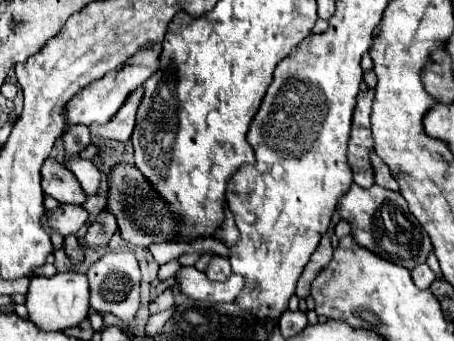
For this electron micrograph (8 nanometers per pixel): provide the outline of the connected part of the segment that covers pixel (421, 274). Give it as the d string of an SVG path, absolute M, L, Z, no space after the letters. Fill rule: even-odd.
M417 265L417 269L411 271L411 277L413 277L413 283L415 283L419 289L429 289L429 285L431 285L433 279L435 279L435 273L433 273L427 265Z

